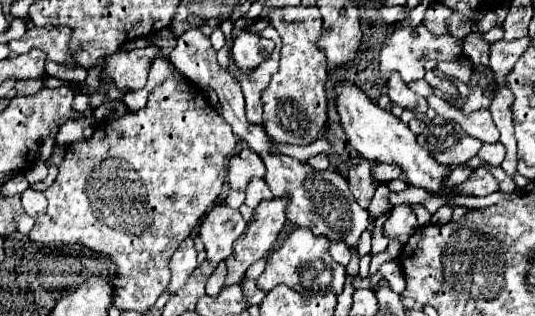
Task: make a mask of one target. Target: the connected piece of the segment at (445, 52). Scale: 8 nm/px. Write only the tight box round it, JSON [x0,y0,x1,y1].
[380,24,462,82]

